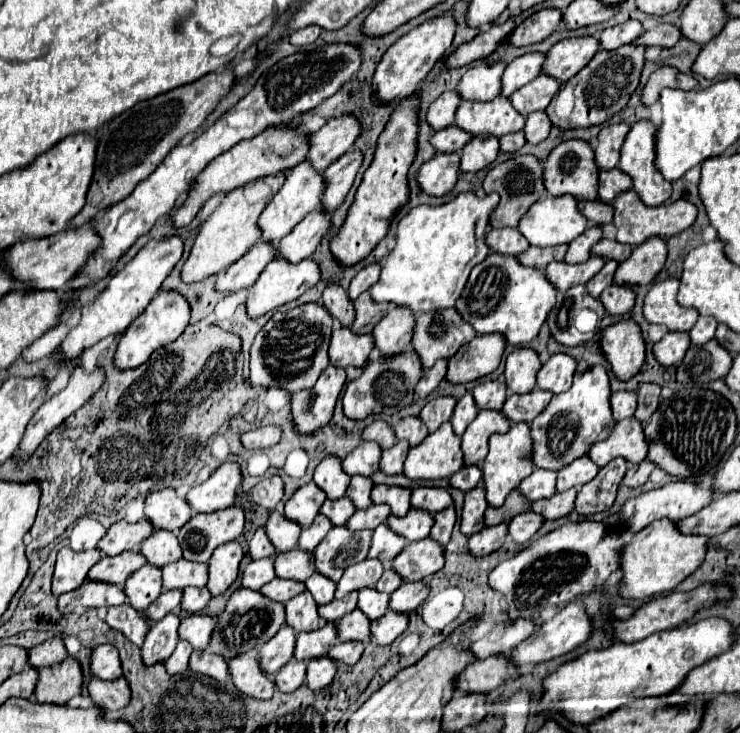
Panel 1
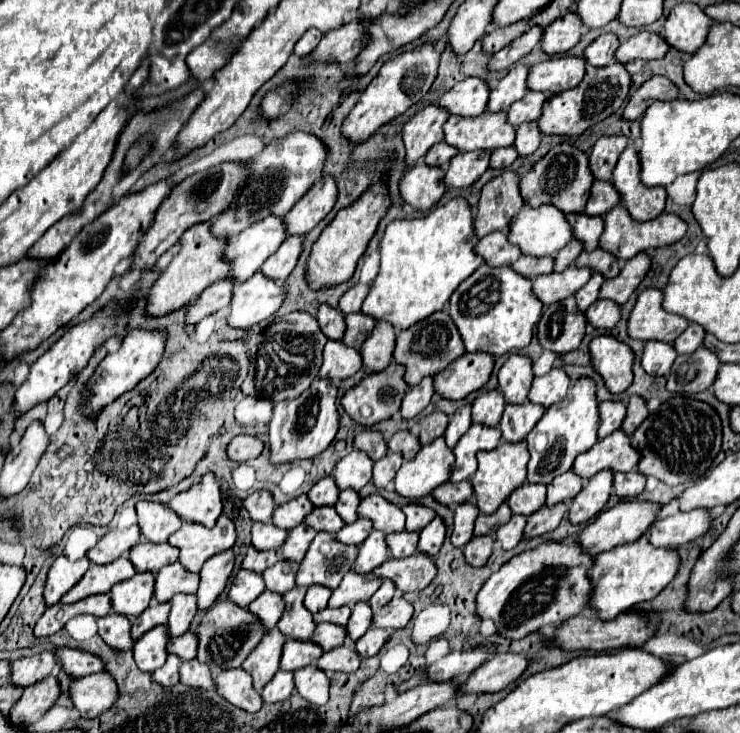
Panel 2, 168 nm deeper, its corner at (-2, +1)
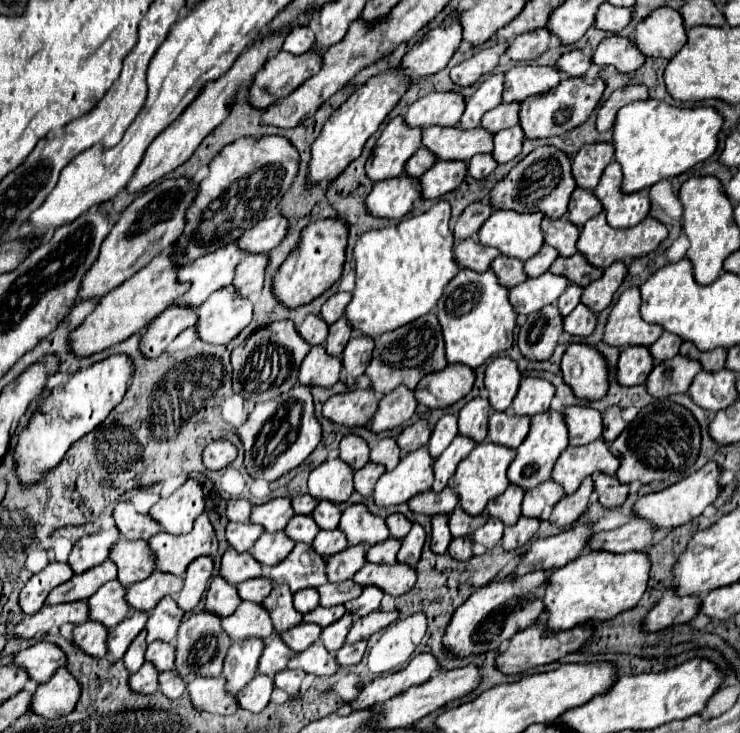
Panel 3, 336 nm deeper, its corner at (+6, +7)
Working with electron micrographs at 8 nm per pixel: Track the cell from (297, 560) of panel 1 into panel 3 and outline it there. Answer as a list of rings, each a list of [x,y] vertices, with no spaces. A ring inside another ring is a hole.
[[[258,576],[258,578],[250,578],[244,580],[242,584],[238,584],[238,594],[242,600],[250,600],[250,602],[262,602],[270,590],[274,588],[274,582],[266,576]]]

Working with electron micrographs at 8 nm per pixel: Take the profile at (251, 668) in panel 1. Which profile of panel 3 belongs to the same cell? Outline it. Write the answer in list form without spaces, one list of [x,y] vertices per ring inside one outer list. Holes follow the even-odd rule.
[[[196,676],[188,682],[188,694],[192,704],[200,710],[214,714],[236,714],[238,700],[226,690],[226,678],[222,676]]]

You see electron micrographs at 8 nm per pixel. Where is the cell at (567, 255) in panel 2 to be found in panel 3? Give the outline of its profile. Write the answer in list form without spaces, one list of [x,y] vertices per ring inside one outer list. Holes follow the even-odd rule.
[[[544,244],[544,248],[542,248],[536,256],[532,256],[530,260],[526,260],[524,272],[526,272],[530,278],[540,276],[542,272],[546,272],[546,270],[550,268],[550,264],[552,264],[556,258],[558,258],[558,250],[556,250],[554,246]]]

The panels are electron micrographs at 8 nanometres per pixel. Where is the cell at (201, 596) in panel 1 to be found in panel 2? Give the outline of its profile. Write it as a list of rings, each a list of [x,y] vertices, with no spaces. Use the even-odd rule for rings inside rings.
[[[178,594],[170,600],[170,616],[168,616],[168,636],[176,638],[188,632],[190,622],[196,614],[196,598],[192,594]]]

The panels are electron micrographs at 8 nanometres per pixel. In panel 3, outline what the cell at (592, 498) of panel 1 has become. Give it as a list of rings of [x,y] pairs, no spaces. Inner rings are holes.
[[[588,476],[586,480],[582,480],[580,488],[574,494],[564,496],[554,506],[554,510],[550,514],[550,522],[560,526],[560,528],[566,528],[566,526],[574,524],[582,516],[582,512],[586,510],[592,492],[594,492],[594,480],[592,480],[592,476]]]

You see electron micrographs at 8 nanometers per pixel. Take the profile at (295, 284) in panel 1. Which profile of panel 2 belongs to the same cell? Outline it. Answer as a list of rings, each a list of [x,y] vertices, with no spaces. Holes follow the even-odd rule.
[[[256,272],[250,280],[234,286],[230,314],[226,316],[226,322],[230,328],[246,330],[276,314],[282,302],[284,290],[276,282]]]

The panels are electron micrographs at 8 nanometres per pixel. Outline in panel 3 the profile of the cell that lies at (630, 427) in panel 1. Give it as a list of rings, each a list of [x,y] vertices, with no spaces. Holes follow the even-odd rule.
[[[598,438],[586,446],[570,446],[554,464],[552,480],[564,486],[566,494],[572,494],[578,484],[594,474],[596,470],[614,474],[620,466],[620,460],[610,452],[610,444],[604,438]]]

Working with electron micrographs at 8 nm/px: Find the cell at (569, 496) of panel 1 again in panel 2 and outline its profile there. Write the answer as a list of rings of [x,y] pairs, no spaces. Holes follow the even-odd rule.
[[[562,502],[556,504],[556,506],[552,506],[552,508],[544,506],[542,510],[534,512],[528,518],[526,528],[524,528],[524,538],[536,538],[536,536],[552,532],[560,524],[560,520],[562,520],[564,514],[566,514],[566,504],[562,504]]]

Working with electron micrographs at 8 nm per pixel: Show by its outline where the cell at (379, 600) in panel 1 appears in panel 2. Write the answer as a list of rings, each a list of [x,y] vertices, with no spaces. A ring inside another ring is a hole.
[[[358,602],[352,610],[352,616],[346,624],[346,634],[350,640],[358,640],[366,634],[366,630],[372,626],[372,610],[366,602]]]

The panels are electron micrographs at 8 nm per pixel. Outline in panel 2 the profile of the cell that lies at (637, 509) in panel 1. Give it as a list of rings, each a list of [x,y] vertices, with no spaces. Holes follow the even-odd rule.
[[[624,500],[624,502],[616,504],[614,508],[602,512],[594,522],[590,522],[580,532],[578,544],[582,546],[582,552],[586,552],[590,556],[596,556],[600,552],[612,550],[614,546],[634,542],[634,540],[638,540],[648,530],[648,526],[654,522],[654,516],[656,516],[658,510],[660,510],[660,506],[658,504],[652,504],[652,502],[636,502],[636,500],[628,502],[628,500]]]

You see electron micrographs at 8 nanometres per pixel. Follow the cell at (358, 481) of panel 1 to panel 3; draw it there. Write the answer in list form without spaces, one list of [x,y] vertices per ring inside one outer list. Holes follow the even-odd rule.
[[[322,500],[318,504],[318,508],[312,512],[312,516],[322,530],[334,530],[334,528],[338,528],[342,510],[340,510],[340,504],[336,504],[332,500]]]

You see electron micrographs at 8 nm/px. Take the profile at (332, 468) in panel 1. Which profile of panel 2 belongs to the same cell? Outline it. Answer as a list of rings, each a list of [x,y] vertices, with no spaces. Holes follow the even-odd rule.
[[[326,476],[324,480],[320,480],[318,484],[312,486],[312,490],[308,492],[310,502],[318,508],[318,506],[334,506],[334,502],[338,500],[340,490],[336,488],[334,480],[330,476]]]

